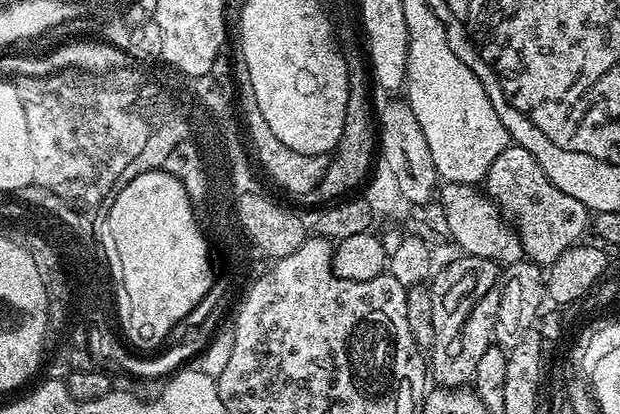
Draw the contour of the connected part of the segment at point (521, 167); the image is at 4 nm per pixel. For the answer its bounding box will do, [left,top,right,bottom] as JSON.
[484,143,592,266]

